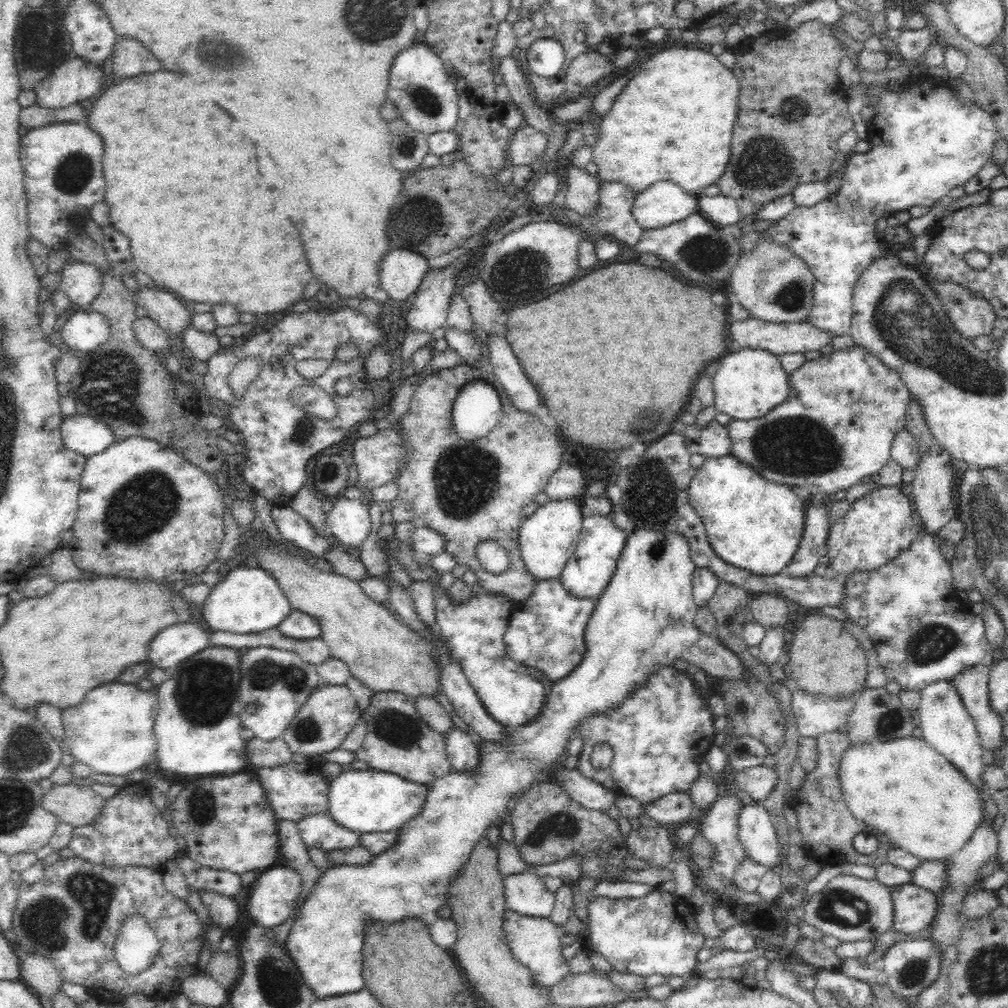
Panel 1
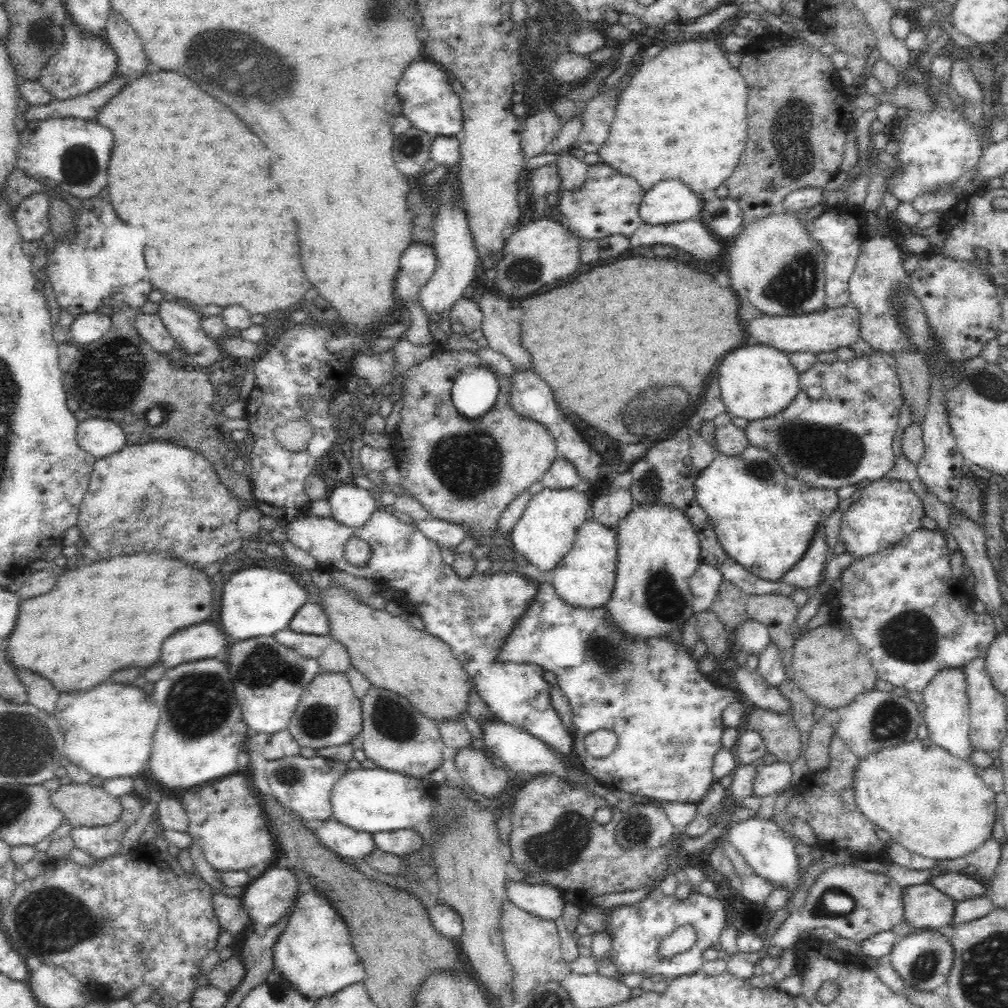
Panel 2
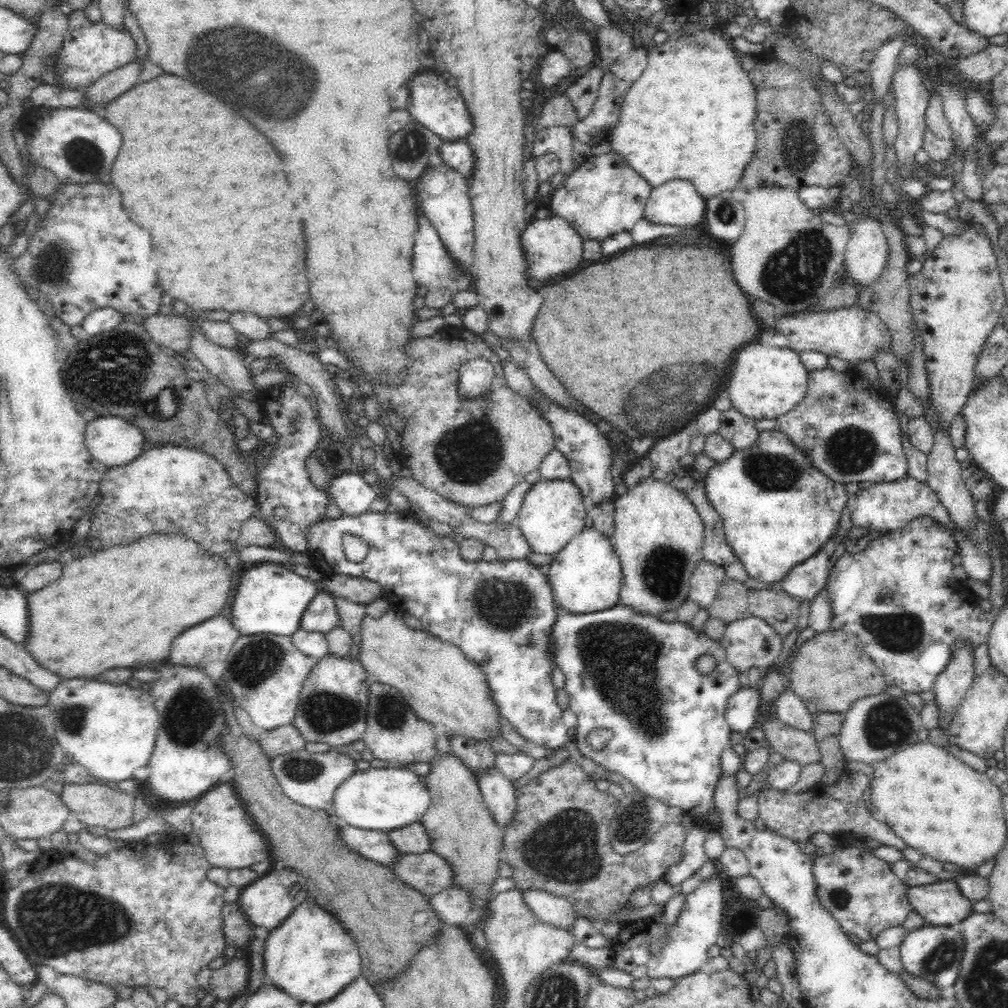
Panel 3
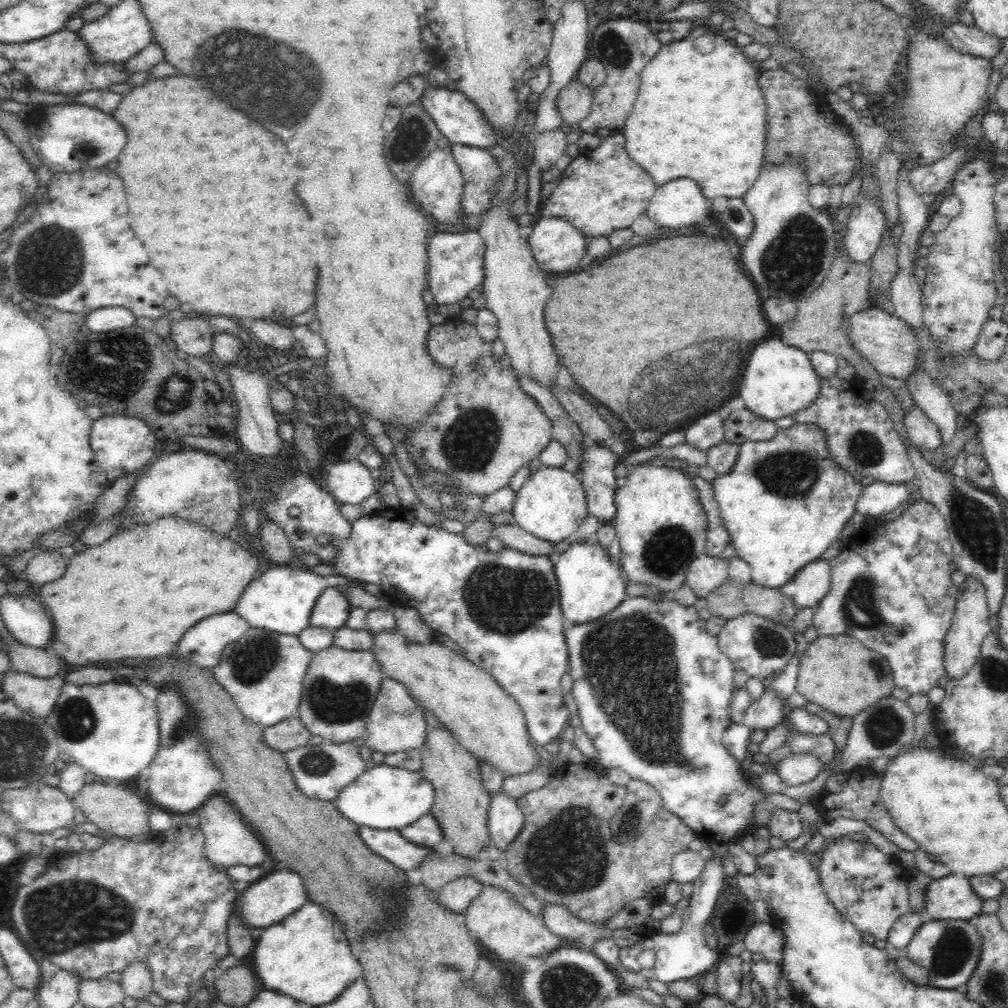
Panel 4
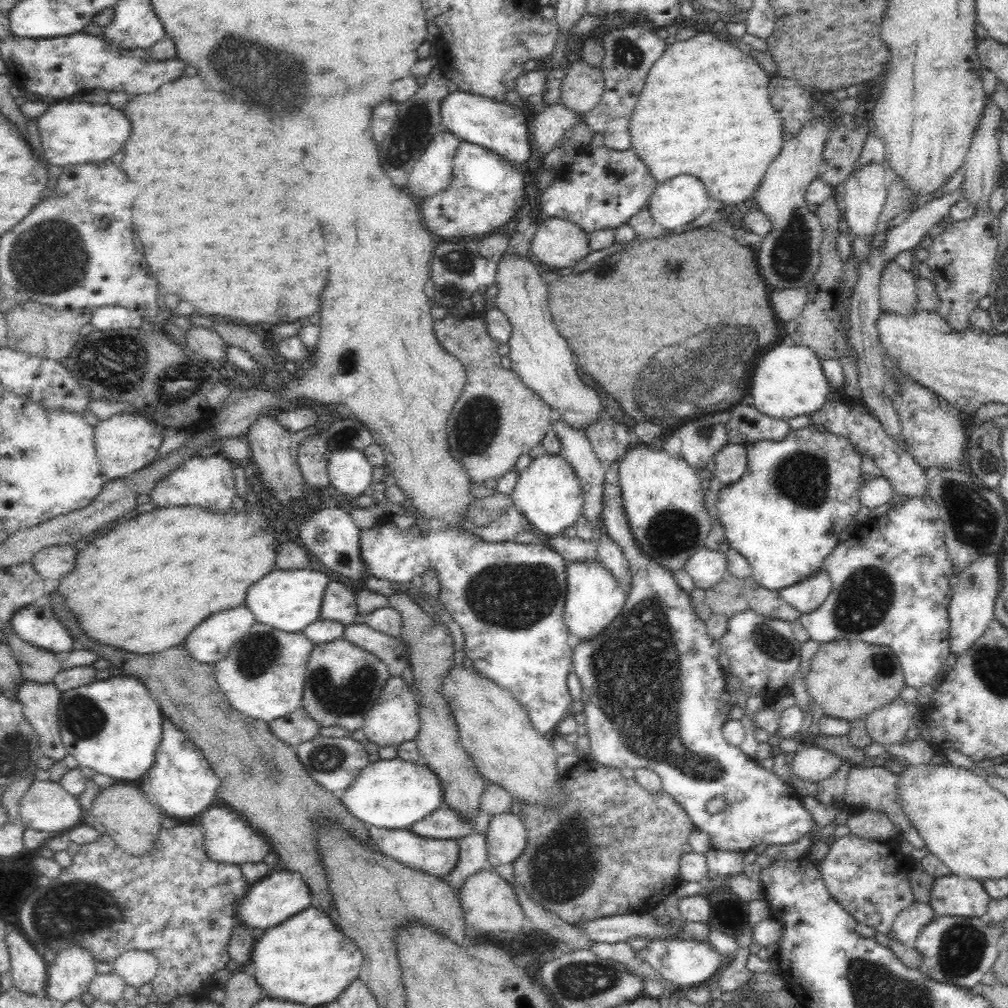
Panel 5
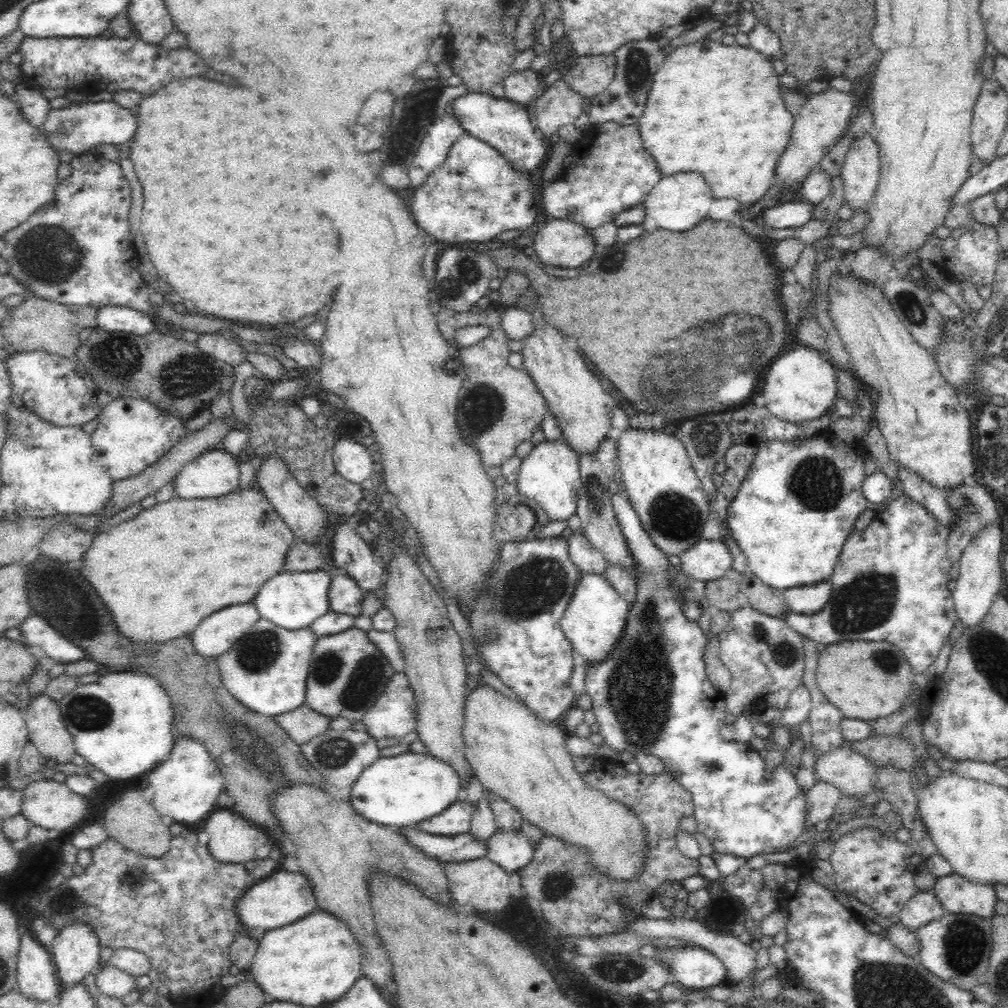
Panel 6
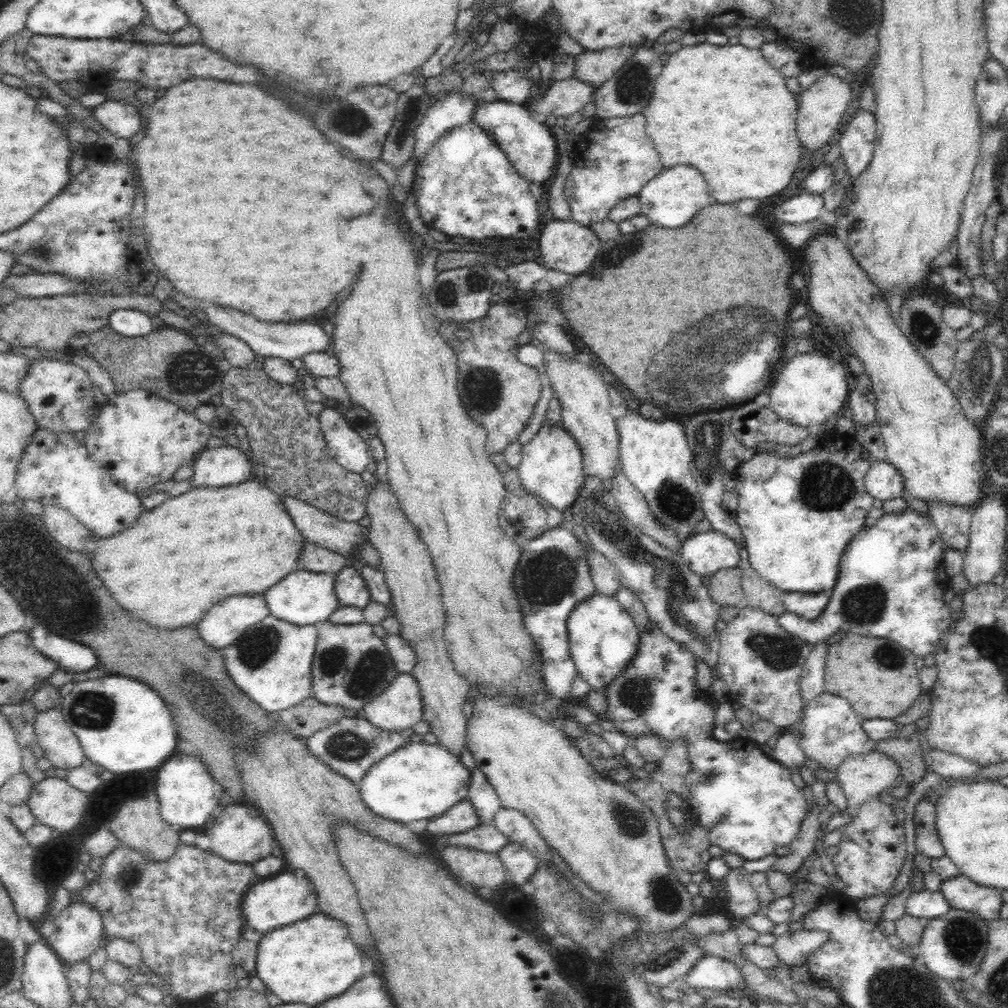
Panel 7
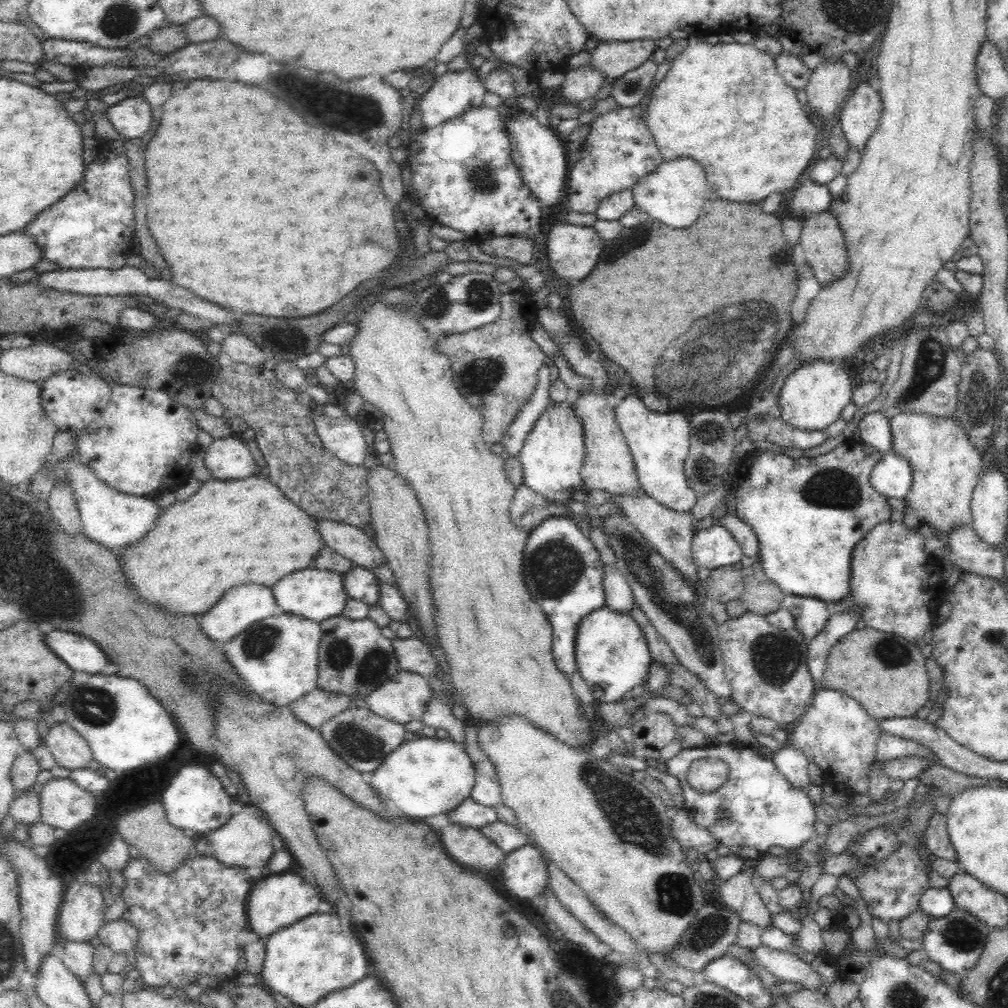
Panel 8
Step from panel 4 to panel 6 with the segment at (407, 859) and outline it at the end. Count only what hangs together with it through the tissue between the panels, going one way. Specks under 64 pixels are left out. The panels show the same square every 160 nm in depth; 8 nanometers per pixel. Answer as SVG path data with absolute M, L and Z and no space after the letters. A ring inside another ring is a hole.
M400 827L398 833L404 835L404 839L416 850L444 864L480 859L486 854L486 842L474 839L469 832L442 836Z

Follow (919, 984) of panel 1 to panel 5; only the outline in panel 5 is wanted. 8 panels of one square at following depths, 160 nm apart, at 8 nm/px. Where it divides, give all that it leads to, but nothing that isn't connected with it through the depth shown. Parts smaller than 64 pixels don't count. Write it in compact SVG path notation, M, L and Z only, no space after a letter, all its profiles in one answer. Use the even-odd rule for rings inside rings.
M935 916L918 934L915 947L922 955L919 970L930 979L971 990L978 982L986 985L996 982L991 968L999 953L999 938L997 930L986 918Z

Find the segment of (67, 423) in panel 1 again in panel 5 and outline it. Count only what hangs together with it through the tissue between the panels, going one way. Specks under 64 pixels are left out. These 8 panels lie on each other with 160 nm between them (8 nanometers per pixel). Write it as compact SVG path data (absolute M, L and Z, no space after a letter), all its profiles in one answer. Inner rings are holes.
M140 412L118 413L99 420L93 426L93 437L101 472L111 481L139 471L158 454L164 435L162 427L158 427L154 421L148 421L148 416Z

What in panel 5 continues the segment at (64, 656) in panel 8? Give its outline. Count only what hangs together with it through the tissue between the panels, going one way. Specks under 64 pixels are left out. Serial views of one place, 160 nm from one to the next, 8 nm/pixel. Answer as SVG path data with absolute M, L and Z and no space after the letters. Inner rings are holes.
M28 604L20 610L16 610L9 622L10 627L22 640L37 648L56 653L73 651L77 647L77 643L73 642L72 634L61 622L58 622L58 617L46 605L36 607Z

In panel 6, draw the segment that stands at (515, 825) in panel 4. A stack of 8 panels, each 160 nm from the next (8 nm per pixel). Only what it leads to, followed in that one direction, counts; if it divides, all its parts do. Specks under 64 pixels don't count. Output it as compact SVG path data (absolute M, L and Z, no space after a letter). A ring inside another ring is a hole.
M497 830L486 840L484 857L507 873L516 872L532 858L533 846L520 830Z

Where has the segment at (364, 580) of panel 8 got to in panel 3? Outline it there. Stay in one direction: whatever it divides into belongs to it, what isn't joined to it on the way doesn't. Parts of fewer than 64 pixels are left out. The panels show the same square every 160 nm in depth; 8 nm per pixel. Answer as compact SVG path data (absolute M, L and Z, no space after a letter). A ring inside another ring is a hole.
M321 588L300 616L300 629L326 634L339 624L338 612L332 594Z

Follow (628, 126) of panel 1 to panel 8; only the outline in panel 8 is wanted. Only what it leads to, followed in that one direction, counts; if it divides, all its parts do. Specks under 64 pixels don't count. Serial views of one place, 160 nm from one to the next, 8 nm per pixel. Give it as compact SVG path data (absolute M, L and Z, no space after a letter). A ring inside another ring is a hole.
M692 36L687 38L687 45L683 52L672 60L672 65L666 76L655 84L652 88L651 97L645 103L644 119L648 130L655 138L662 161L668 162L682 158L682 156L690 156L694 158L703 170L706 170L706 178L708 178L708 186L712 188L716 198L724 198L730 202L758 202L764 200L770 194L780 194L784 190L790 190L796 186L800 174L807 174L812 163L812 156L820 145L820 127L815 123L807 111L802 110L802 106L796 97L796 89L788 86L784 77L776 70L772 55L766 54L756 49L751 43L732 43L708 44L700 36Z

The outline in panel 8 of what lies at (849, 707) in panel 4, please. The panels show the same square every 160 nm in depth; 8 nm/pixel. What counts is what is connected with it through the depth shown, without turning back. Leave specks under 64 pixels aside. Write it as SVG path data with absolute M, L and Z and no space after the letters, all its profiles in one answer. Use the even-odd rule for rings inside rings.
M866 626L849 632L831 648L821 687L852 697L876 720L914 717L929 697L925 659L917 646Z

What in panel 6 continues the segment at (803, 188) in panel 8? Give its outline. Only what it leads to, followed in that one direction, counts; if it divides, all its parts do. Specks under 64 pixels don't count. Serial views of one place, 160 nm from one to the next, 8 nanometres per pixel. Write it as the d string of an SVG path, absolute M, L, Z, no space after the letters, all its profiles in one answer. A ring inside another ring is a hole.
M788 202L770 207L764 212L764 222L770 228L793 228L803 226L812 219L814 205L810 202Z

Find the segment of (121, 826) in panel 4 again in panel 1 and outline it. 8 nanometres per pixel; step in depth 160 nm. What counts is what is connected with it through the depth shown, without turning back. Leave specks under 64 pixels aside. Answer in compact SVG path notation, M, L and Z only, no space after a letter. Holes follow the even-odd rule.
M73 783L53 785L42 800L44 810L73 827L90 824L104 804L105 800L90 787Z

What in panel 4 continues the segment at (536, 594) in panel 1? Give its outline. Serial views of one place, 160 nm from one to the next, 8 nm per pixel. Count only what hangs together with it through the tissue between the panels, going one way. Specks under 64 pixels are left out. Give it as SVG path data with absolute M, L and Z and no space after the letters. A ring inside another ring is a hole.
M667 595L667 599L660 600L657 602L652 601L650 598L646 598L646 596L635 596L635 597L625 597L625 599L618 605L616 608L613 608L608 614L604 614L604 616L600 616L600 618L596 618L594 622L592 620L588 622L584 622L584 624L567 624L564 628L564 638L566 640L566 645L568 648L568 663L569 663L569 670L568 673L572 675L573 679L573 686L572 686L572 695L574 701L576 701L576 705L578 705L578 716L580 717L580 721L582 722L581 727L583 728L584 732L588 734L588 738L592 741L594 748L598 750L598 758L599 758L599 765L605 768L606 770L609 768L620 768L626 772L631 780L640 780L649 786L652 786L658 793L661 799L663 800L664 807L670 811L672 814L680 817L682 822L689 826L695 833L696 837L705 840L705 841L717 841L718 843L728 843L732 842L735 839L742 839L741 834L742 830L746 828L746 826L753 826L752 830L757 827L757 825L752 824L752 808L754 808L754 802L756 800L760 800L760 798L764 798L765 795L762 794L759 790L759 786L752 788L750 786L750 782L748 782L747 777L743 776L740 772L740 761L736 761L728 751L726 751L726 747L722 742L723 739L723 732L730 726L731 720L729 719L729 703L734 690L737 688L736 683L734 682L735 672L737 671L734 669L732 662L719 650L719 645L717 642L717 637L712 636L711 633L707 631L706 623L699 618L698 613L696 613L696 609L693 606L682 606L678 605L676 601L672 598L672 595ZM727 796L725 802L721 802L721 798Z

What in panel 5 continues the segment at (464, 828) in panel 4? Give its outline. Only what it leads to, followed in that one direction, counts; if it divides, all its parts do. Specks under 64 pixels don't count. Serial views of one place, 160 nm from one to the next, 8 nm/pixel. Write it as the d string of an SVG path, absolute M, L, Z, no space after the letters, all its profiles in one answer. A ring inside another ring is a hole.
M405 593L387 596L389 606L397 610L403 620L401 639L408 646L408 655L414 669L414 682L419 692L420 726L416 735L419 762L436 773L442 788L442 803L456 811L464 821L474 824L481 808L481 796L488 783L480 776L474 761L460 743L460 735L454 716L441 691L441 682L453 668L454 640L444 625L435 626L428 614Z

